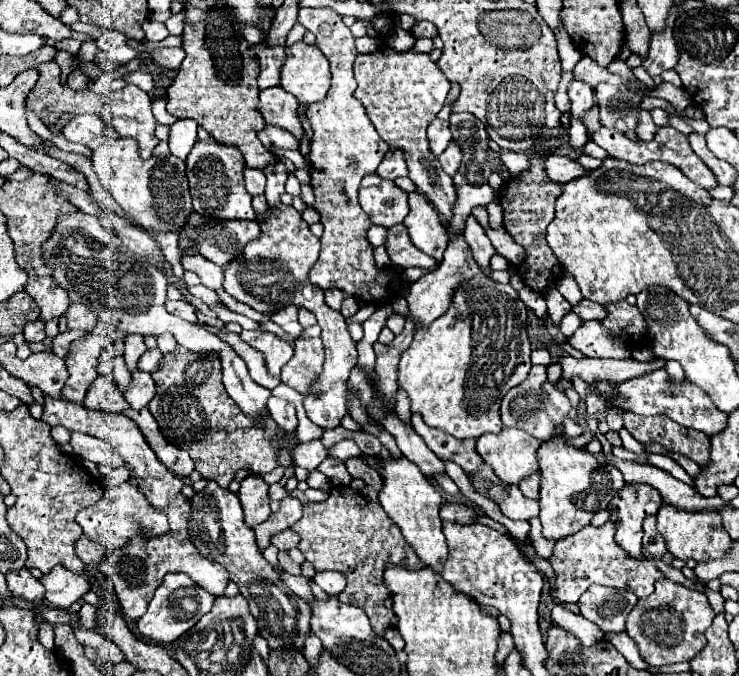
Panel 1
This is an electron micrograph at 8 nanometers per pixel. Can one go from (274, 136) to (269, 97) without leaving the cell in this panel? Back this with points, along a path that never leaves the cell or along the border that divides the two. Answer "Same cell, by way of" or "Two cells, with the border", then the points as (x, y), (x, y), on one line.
Two cells, with the border (267, 124), (275, 125), (276, 127), (286, 129), (286, 131), (290, 131), (291, 134), (294, 134), (296, 139), (301, 140)

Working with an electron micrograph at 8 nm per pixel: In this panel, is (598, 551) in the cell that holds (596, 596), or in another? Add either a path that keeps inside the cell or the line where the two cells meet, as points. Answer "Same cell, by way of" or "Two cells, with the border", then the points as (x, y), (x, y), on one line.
Two cells, with the border (577, 604), (581, 599), (582, 593), (595, 584), (623, 589), (624, 591), (634, 593), (639, 598)

